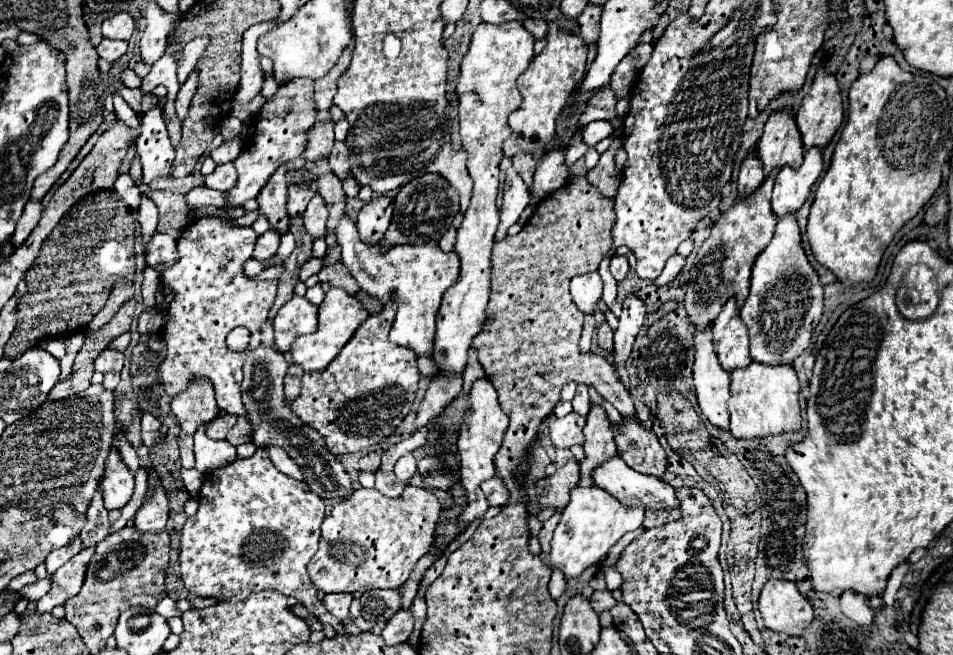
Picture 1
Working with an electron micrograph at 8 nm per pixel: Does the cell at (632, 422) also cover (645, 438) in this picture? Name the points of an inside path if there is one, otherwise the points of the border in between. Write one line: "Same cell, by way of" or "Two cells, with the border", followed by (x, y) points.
Same cell, by way of (638, 431)

